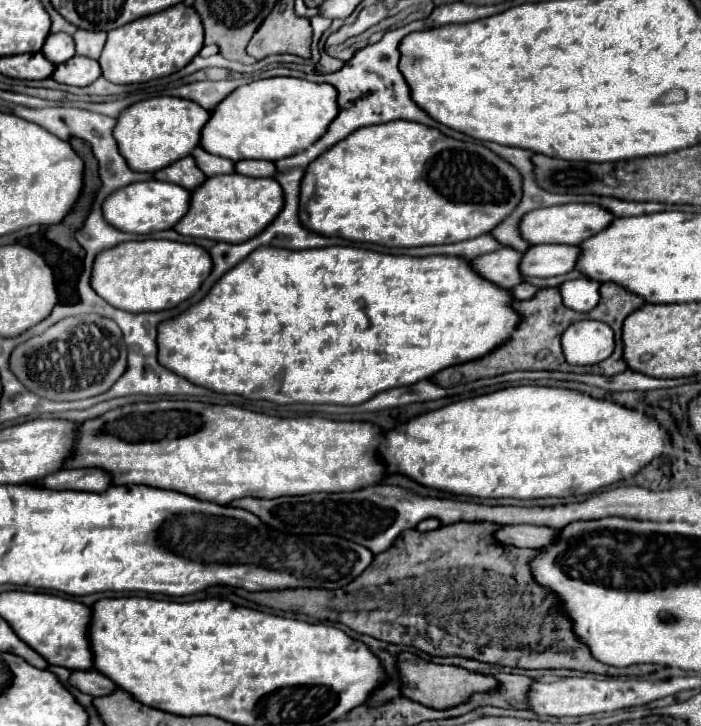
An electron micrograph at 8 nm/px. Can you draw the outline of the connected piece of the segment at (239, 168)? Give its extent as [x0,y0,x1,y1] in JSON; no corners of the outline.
[235,161,275,177]

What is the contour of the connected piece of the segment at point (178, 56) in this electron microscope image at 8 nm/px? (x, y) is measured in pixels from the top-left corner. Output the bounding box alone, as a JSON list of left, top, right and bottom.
[99,3,203,83]

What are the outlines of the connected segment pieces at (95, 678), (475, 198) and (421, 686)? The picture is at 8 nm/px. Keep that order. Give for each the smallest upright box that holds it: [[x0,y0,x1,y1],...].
[[69,669,117,697],[299,121,521,247],[399,653,499,709]]

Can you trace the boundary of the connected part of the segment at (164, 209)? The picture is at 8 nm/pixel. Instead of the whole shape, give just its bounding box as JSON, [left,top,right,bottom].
[101,179,189,235]

